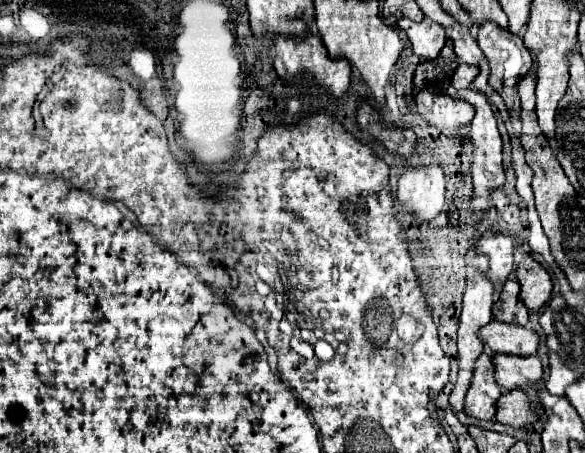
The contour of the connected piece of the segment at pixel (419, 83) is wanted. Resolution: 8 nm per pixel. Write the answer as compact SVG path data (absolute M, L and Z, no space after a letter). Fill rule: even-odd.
M447 41L445 49L439 53L435 61L421 61L417 65L415 77L413 77L415 93L419 93L425 87L447 93L447 79L453 75L455 67L457 67L457 57L453 53L451 41Z

